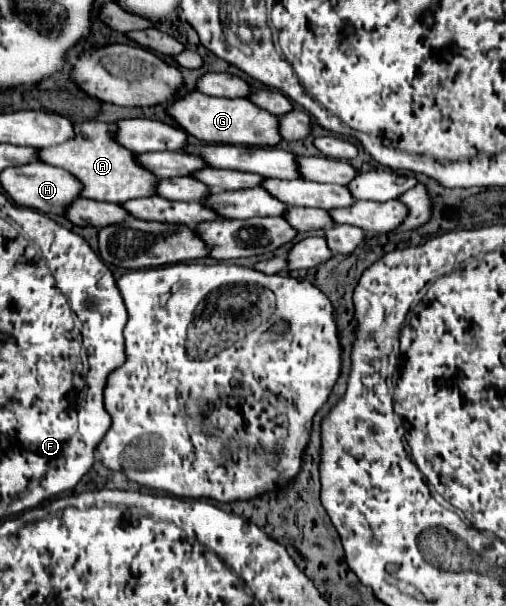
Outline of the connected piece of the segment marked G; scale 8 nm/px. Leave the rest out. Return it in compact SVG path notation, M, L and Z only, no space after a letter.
M201 92L187 94L169 106L169 114L179 126L207 144L241 144L241 146L277 146L283 138L279 134L279 118L263 108L253 106L247 98L213 98Z

